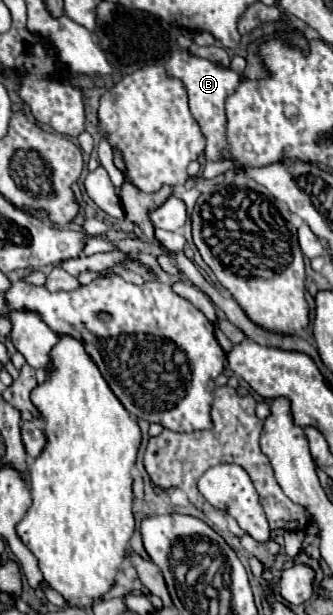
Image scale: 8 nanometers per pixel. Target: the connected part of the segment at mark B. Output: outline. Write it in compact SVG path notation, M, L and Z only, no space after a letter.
M180 50L176 54L172 54L172 58L166 62L166 74L172 78L182 80L186 92L188 92L188 104L190 104L190 112L196 118L196 122L202 128L202 134L206 138L206 148L204 148L204 156L208 162L222 162L224 160L224 150L228 148L228 140L226 140L226 110L224 110L224 102L226 98L238 88L238 84L242 82L242 76L230 68L224 68L220 64L214 64L206 58L198 58L186 50Z

